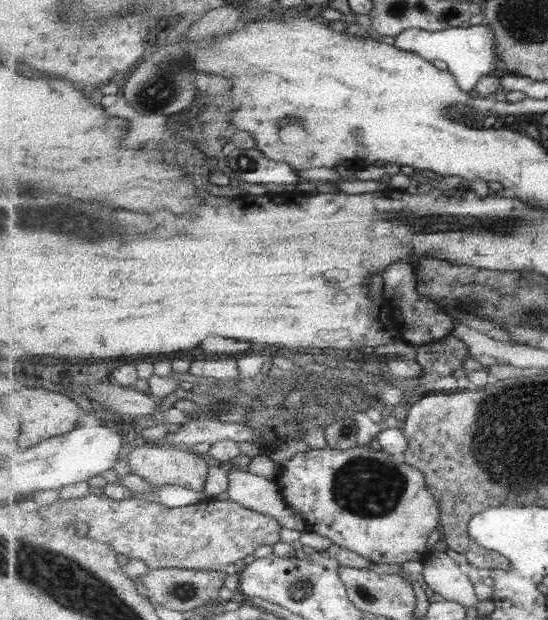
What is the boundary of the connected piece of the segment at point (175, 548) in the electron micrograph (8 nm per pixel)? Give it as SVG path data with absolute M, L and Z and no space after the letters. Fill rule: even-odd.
M105 493L100 495L88 494L81 498L60 499L57 502L49 501L47 504L55 504L55 508L41 508L41 516L53 527L74 525L77 521L84 522L88 526L87 535L103 544L110 544L115 552L126 554L129 559L143 560L148 569L189 569L219 571L227 564L235 564L243 560L249 554L261 546L273 546L280 541L282 526L278 519L266 514L249 510L231 499L208 499L199 504L169 508L161 502L154 503L151 498L135 495L127 500L115 500Z

